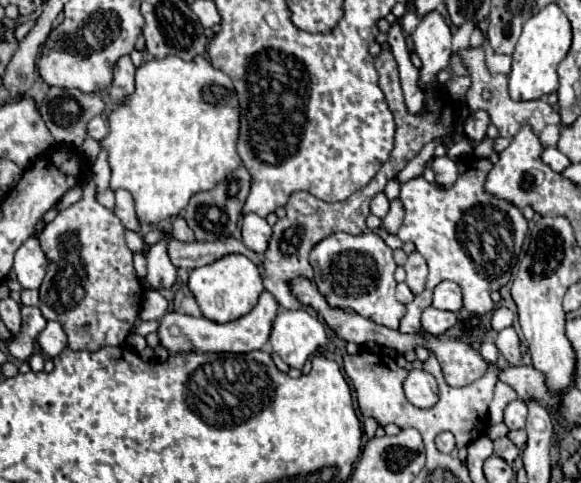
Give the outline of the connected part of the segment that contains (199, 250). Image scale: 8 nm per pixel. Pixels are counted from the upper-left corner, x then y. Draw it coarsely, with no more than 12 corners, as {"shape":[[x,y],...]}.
{"shape":[[168,241],[176,267],[204,267],[224,255],[242,253],[254,263],[260,257],[242,241],[214,241],[208,245]]}

